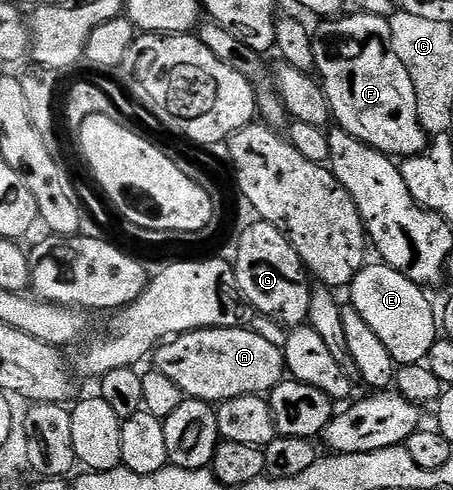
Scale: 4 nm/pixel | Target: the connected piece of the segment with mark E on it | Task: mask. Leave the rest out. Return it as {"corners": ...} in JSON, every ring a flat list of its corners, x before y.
{"corners":[[368,263,351,281,349,285,349,293,351,292,350,307,355,308,357,314,361,314,361,318,365,318,369,330,373,330,373,334,377,334,377,338,381,338,381,342,385,342,385,350,389,350,389,354,395,360,396,365,418,364,426,361,429,350,435,345,437,339,436,309,435,312,431,309,431,304,427,301,426,294,423,293,426,291,420,285,413,283,409,278,405,278,405,274,393,270,385,263,374,263]]}

